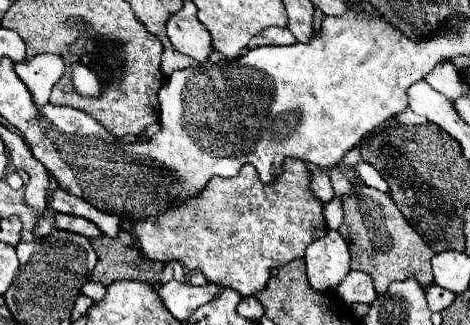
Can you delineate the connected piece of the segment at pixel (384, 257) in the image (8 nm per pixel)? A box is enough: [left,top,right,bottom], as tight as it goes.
[339,184,435,294]

